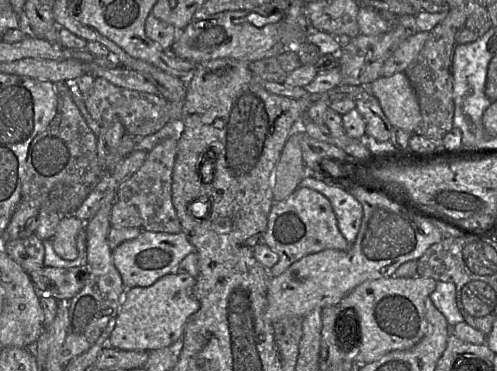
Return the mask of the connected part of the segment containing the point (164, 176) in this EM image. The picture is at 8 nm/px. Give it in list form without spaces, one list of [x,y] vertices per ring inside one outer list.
[[[178,124],[178,134],[176,134],[173,137],[164,139],[163,141],[158,143],[150,152],[148,152],[148,156],[147,156],[146,160],[144,161],[143,165],[137,170],[137,172],[131,178],[129,178],[126,182],[124,182],[118,190],[118,200],[119,201],[133,205],[138,209],[140,216],[142,218],[142,221],[143,221],[142,230],[147,230],[147,231],[151,231],[151,232],[162,232],[162,233],[168,233],[168,234],[177,234],[179,232],[181,232],[181,224],[177,217],[177,213],[176,213],[176,210],[175,210],[175,208],[173,206],[173,202],[172,202],[172,175],[173,175],[173,168],[174,168],[174,164],[175,164],[175,160],[176,160],[176,156],[177,156],[178,139],[179,139],[179,124]]]

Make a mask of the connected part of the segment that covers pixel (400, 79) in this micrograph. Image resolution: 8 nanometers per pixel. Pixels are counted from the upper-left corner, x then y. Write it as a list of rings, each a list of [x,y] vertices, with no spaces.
[[[405,72],[380,77],[368,87],[394,128],[414,133],[422,115],[417,95]]]

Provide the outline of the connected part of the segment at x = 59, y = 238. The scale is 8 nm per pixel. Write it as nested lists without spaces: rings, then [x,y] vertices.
[[[74,214],[64,217],[58,224],[51,238],[53,248],[58,256],[65,260],[75,260],[78,256],[77,237],[85,229],[85,222]]]

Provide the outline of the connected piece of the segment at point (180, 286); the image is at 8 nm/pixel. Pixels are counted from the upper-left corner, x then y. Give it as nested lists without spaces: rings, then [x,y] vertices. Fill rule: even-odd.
[[[170,273],[151,286],[126,289],[109,346],[150,353],[179,341],[189,318],[200,308],[200,302],[192,294],[195,282],[195,277],[189,274]]]

